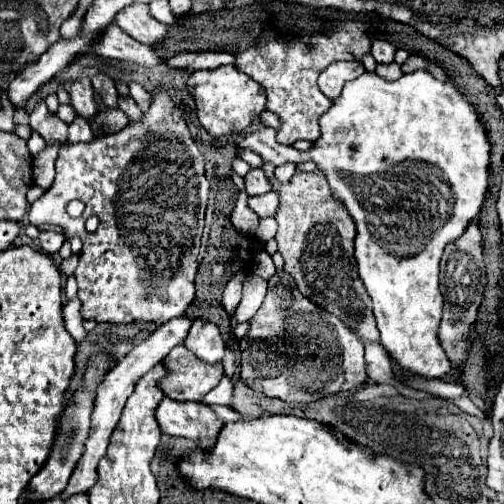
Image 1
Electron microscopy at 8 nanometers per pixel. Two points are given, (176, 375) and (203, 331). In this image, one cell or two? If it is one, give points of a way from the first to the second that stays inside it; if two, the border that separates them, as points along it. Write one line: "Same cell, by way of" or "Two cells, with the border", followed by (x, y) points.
Two cells, with the border (184, 344), (193, 354), (197, 355), (197, 358), (199, 358), (199, 360), (203, 360), (203, 362), (206, 362), (210, 365), (217, 365), (221, 363)

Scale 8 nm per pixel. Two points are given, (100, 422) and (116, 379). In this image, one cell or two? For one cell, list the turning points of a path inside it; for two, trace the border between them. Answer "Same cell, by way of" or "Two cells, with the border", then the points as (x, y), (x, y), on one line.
Same cell, by way of (106, 401)

